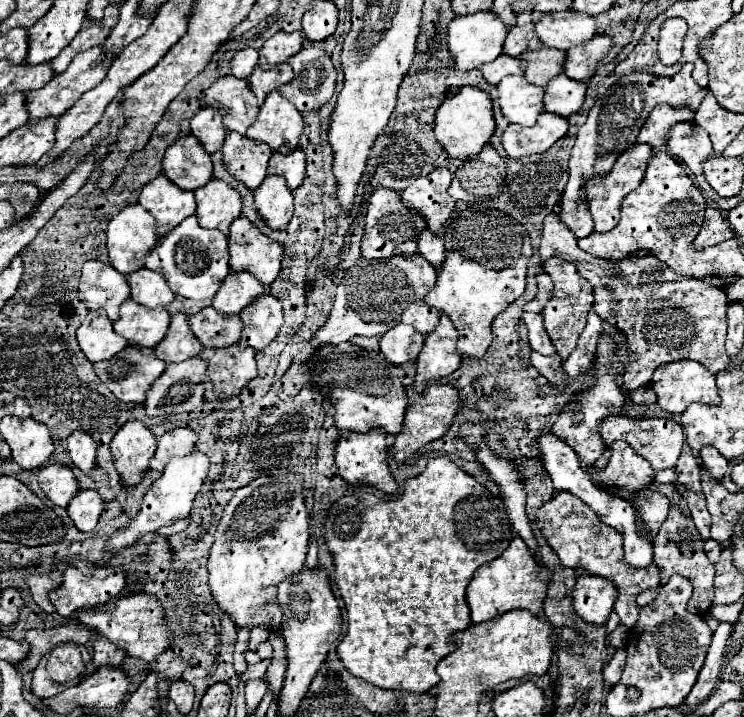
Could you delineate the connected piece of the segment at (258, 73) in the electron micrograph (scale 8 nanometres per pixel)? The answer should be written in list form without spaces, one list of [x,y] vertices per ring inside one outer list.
[[[288,62],[280,64],[278,68],[274,70],[262,70],[260,66],[252,72],[252,76],[248,78],[248,84],[252,88],[252,92],[256,94],[258,98],[258,104],[264,102],[266,94],[280,88],[282,84],[286,84],[288,80],[292,80],[292,68]]]

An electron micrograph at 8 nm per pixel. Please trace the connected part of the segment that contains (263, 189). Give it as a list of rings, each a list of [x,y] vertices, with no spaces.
[[[266,176],[260,188],[254,190],[254,202],[258,214],[266,220],[270,228],[284,230],[292,218],[294,204],[292,192],[288,192],[286,180],[282,176]]]

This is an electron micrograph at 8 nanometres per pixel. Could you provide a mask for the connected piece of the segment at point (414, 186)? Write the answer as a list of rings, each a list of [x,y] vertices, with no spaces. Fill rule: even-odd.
[[[434,168],[428,176],[424,178],[416,178],[400,196],[402,196],[402,202],[408,206],[408,208],[414,208],[424,220],[426,220],[426,226],[430,232],[434,234],[442,234],[442,228],[444,224],[448,222],[448,218],[456,212],[456,200],[446,192],[448,186],[452,182],[452,176],[450,176],[450,170],[448,168]]]

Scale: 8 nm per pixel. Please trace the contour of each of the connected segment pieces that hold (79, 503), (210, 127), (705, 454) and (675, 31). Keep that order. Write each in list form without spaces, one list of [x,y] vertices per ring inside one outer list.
[[[88,488],[88,490],[80,490],[76,498],[72,498],[66,510],[78,530],[90,532],[98,524],[98,518],[104,512],[104,508],[106,508],[106,502],[100,498],[98,490]]]
[[[206,106],[192,118],[192,134],[196,138],[200,138],[204,150],[208,154],[212,154],[212,152],[222,148],[226,132],[228,130],[222,124],[222,114],[216,108]]]
[[[712,446],[704,448],[702,450],[702,468],[716,480],[716,482],[722,482],[726,470],[728,470],[728,460]]]
[[[668,18],[660,28],[658,56],[661,63],[671,65],[678,62],[682,54],[682,40],[686,36],[686,22],[682,18]]]

